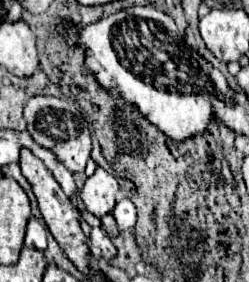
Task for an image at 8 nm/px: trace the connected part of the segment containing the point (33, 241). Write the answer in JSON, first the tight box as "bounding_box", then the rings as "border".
{"bounding_box":[24,218,46,250],"border":[[[34,218],[28,222],[24,244],[32,246],[32,248],[38,248],[38,250],[46,250],[46,228]]]}

